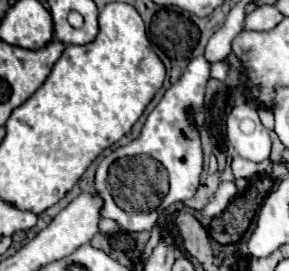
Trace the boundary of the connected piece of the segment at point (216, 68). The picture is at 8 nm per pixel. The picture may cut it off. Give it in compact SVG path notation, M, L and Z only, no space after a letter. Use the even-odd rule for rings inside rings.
M227 59L212 64L210 70L210 77L217 80L224 80L229 72L229 65Z

